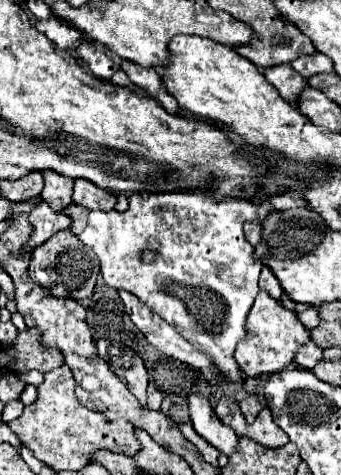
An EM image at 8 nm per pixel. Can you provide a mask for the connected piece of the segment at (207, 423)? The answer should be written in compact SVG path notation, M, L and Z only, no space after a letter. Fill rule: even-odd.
M197 394L189 396L189 416L195 432L203 436L211 446L215 446L221 454L231 456L237 452L239 436L217 418L207 398Z

